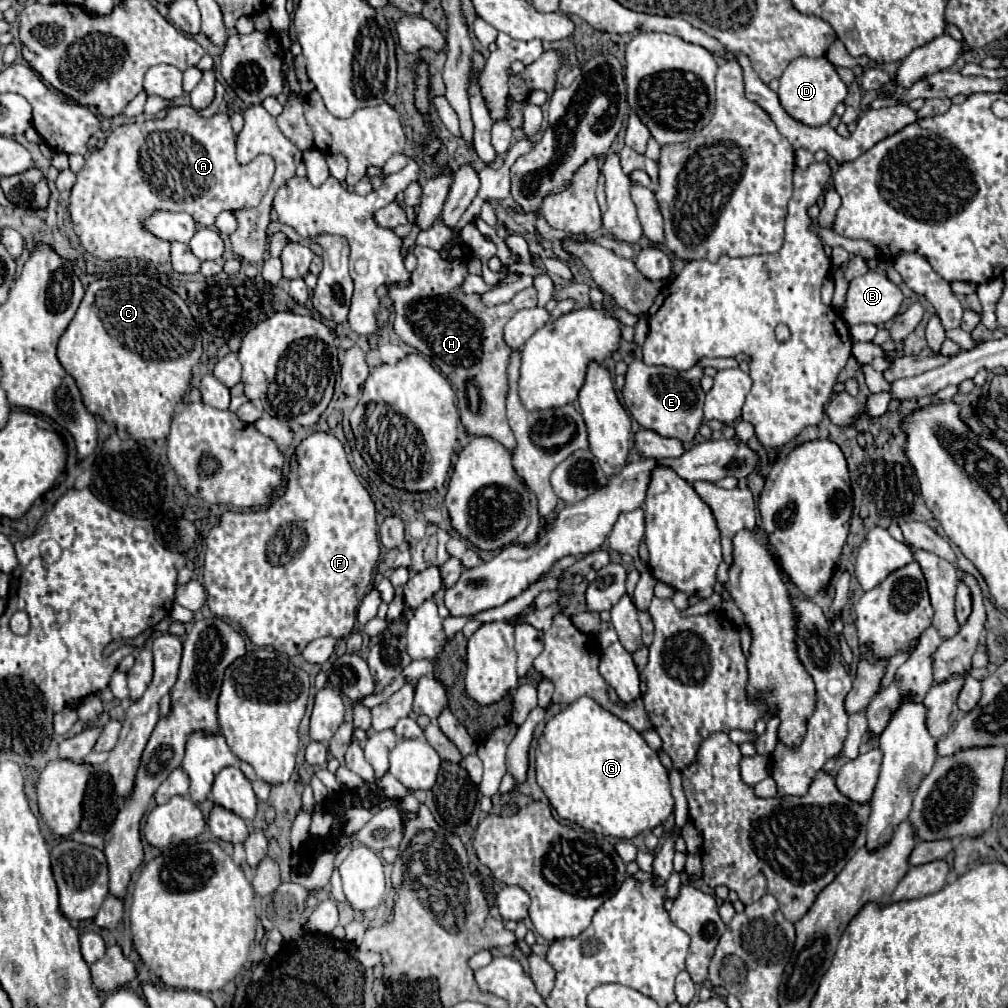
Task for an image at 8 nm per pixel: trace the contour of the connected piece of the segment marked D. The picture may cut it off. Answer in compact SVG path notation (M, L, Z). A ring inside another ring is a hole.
M799 56L795 58L787 70L783 72L783 76L779 78L779 100L781 106L799 122L807 124L807 126L821 126L827 124L829 118L835 114L835 106L839 102L845 100L847 96L847 86L845 82L839 78L837 68L825 58L807 58L807 56Z

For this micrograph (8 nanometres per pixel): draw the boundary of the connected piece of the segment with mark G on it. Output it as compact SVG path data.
M589 696L567 704L545 724L535 750L535 774L537 784L561 818L571 820L597 834L629 840L641 832L653 830L655 826L663 824L665 818L673 812L669 776L657 752L647 746L647 742L637 730L633 730L615 714L601 708Z

